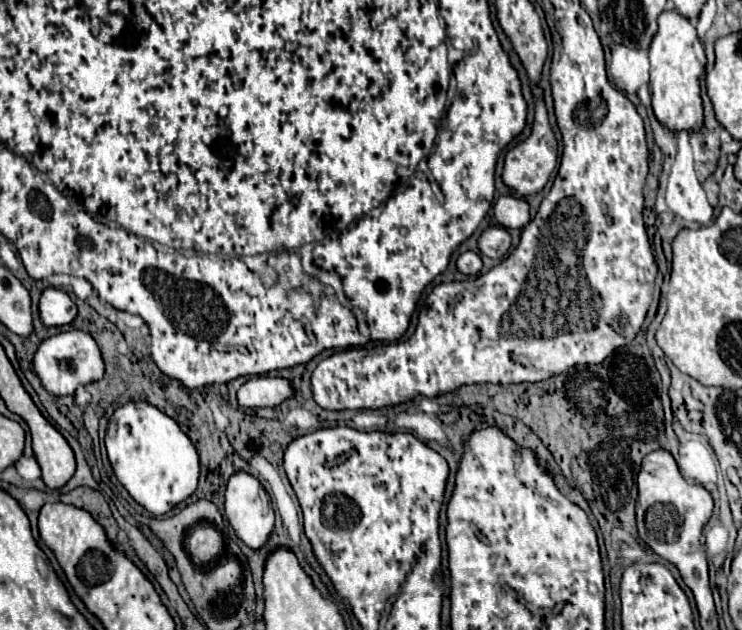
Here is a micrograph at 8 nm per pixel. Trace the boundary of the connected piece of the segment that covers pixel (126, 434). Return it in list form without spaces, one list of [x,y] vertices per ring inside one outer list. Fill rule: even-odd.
[[[146,401],[118,407],[108,421],[104,443],[118,481],[154,515],[168,513],[198,487],[200,459],[196,447],[172,417]]]

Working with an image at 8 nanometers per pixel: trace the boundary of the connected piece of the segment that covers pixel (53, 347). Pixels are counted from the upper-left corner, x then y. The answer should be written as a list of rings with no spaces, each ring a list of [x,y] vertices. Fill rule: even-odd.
[[[64,331],[54,337],[48,337],[40,343],[38,351],[34,353],[34,369],[52,395],[74,395],[74,391],[82,385],[100,381],[104,375],[104,359],[100,347],[92,339],[90,333],[84,331]]]

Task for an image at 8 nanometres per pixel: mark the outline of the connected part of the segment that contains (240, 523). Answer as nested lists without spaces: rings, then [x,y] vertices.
[[[236,471],[226,487],[226,517],[234,527],[236,535],[252,549],[258,549],[266,543],[272,527],[274,527],[274,509],[268,493],[260,485],[260,481],[248,471]]]

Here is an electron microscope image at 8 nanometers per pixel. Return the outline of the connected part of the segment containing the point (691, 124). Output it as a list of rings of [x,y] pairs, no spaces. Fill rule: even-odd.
[[[664,11],[658,17],[658,33],[652,39],[650,51],[650,95],[656,119],[670,131],[702,129],[702,97],[700,79],[706,67],[704,45],[696,35],[696,27],[676,11]]]

